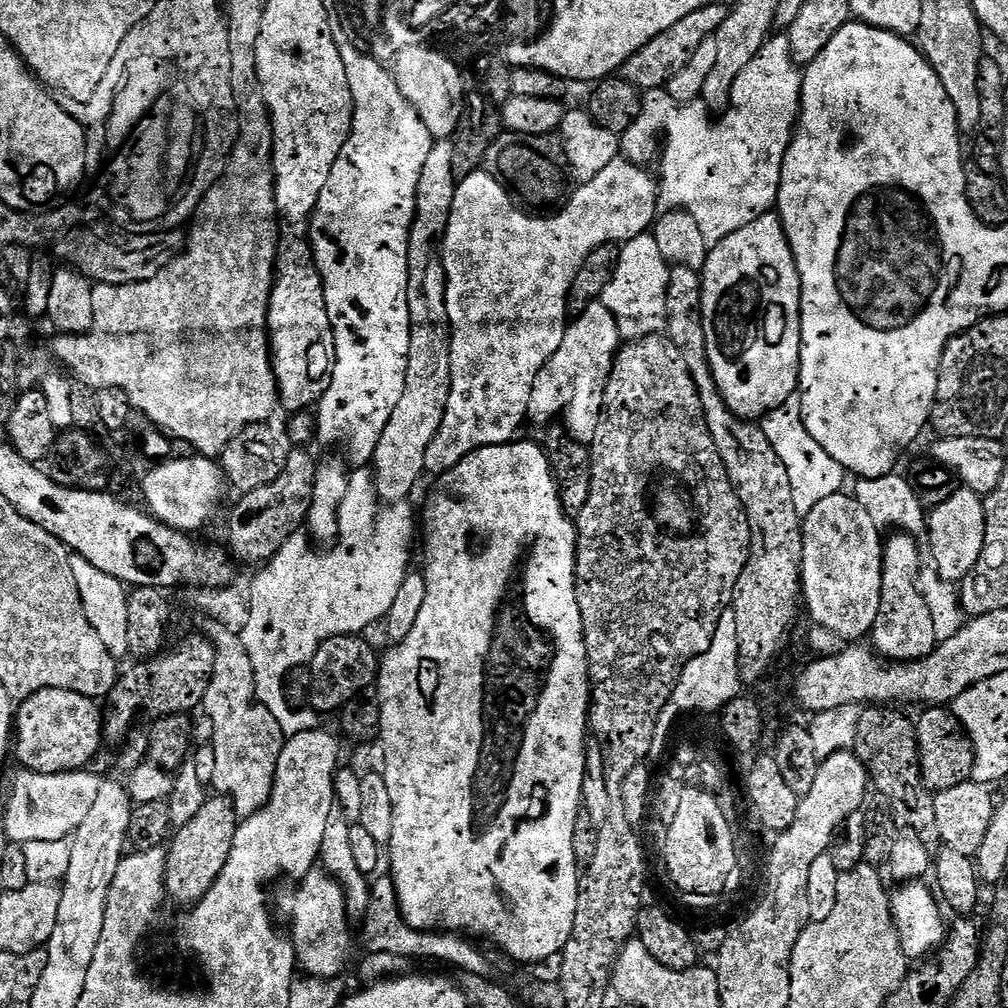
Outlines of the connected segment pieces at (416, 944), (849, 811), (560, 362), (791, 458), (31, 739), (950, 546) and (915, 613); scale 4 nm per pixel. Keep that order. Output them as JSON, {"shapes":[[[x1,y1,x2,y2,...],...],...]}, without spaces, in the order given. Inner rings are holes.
{"shapes":[[[377,877,371,885,371,898,362,922,364,923,362,942,367,953,398,954,409,960,428,958,461,968,461,973,469,976,487,977,489,975,487,958,470,944,471,941,455,933,414,931,401,914,400,903,397,902,397,891,394,890,391,877,382,877]],[[855,751,835,752,833,756,823,757,818,778,814,778,810,794,802,798,800,809,794,818,794,826,788,829,792,845,797,848,798,854,808,856,808,860,825,855,828,841,844,825,846,818,865,807,864,795,867,794,868,788,870,792,868,769,857,758]],[[593,302,586,306,586,310,582,310,578,315,565,327,564,337,562,338,562,346,558,346,558,350,554,350,554,354,544,363,542,370,538,374,538,378,534,378,534,390,530,390,530,406,528,407,528,415,534,421,537,420,538,423,547,425,549,422,547,420,552,420,555,416,560,416,563,412,568,412,568,420,572,424,577,424,578,427,584,428,588,424,588,420,603,417,604,414,604,391,608,385,608,379,612,373,612,367,616,361,616,354,620,351,622,347,622,337,618,326,616,325,616,320,611,316,606,310,606,306,602,302]],[[799,395,792,396,785,404,778,406,778,410,763,417,762,427,770,446,774,446,774,454,782,458,782,466,786,466,786,474,790,474,790,490,794,490,794,506,801,514,814,510,818,502,823,502,845,487,844,467,834,462,834,458,830,458,830,454,826,454,826,450,822,450,822,446,818,446,818,442,810,438,802,422]],[[42,690,19,705,14,716,14,752,23,767,42,775,58,775,60,772,79,772,89,767,88,763,100,752,105,743,104,718,95,699,91,696,74,694,74,690]],[[957,487,946,502,931,509,926,516,926,537,932,547,935,575,949,582,963,582,974,570,986,542,986,514,984,500,969,488]],[[892,534,889,535,892,537,887,537,886,543,884,545,884,573,882,574,882,606,880,607,880,613,878,614,878,618,874,622,874,626,872,627,872,631,870,633,870,644,873,649,885,661,895,662,898,664,907,664,911,660,921,660,922,658,926,658,930,655,932,651,936,648,938,643,938,637,936,635,936,631,934,630,934,618,930,614,930,606,926,606,926,598,924,597,921,585,918,581,921,579,922,571,920,572,920,552,915,548,914,545,911,544,909,537,904,534]]]}

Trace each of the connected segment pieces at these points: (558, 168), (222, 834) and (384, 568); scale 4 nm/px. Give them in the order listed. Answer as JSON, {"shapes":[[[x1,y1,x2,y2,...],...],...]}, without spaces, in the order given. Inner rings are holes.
{"shapes":[[[501,131,490,150,486,150,482,168,503,188,511,189,515,199,528,210,559,209,569,199,574,188,574,177,568,166,564,141,556,134,517,136,515,132]],[[216,794,205,799,202,810,185,824,175,829,166,852,164,883,169,897,172,896,183,906,198,903,214,886,230,858,232,843,236,837,238,817,231,803],[172,848,172,849,171,849]],[[355,469,349,475,346,496,339,507,339,522,336,525,338,540,334,548,330,552,315,552,307,531,298,530,251,579,250,619,241,640,254,668,256,697,277,719,285,737,315,732,321,727,318,712,310,708,296,710,294,708,297,707,286,696,284,682,290,670,309,665,318,646,331,637,361,635,366,628,385,619,410,572,408,566,414,542,414,520,409,505,382,508,379,513,378,506,380,499,373,471]]]}

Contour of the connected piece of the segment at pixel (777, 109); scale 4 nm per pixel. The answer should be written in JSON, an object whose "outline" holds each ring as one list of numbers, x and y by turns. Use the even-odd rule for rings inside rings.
{"outline":[[773,35,762,46,762,50,758,50,758,54,754,58,754,62,750,62,750,66,746,66,746,70,742,70,742,74,738,74,738,78,734,82,734,90,732,91,732,103,727,112,719,117,717,124,711,124,710,113,703,103,678,105,669,98,664,88,655,88,653,92,643,93,640,102,640,117,634,122,634,126,630,126,630,130,622,133,622,152,627,159,633,164,641,166,647,165,647,160,652,159,656,154,656,143,660,140,660,135,664,135,664,153,660,156,660,172,658,171,658,204,664,210,683,210,694,218,694,222,698,222,698,226,702,230,705,240,709,245,717,244,722,238,726,238,730,234,734,234,734,230,742,230,742,226,750,226,750,222,754,222,758,218,769,215,775,209,776,199,778,198,778,190,780,189,780,175,782,174,782,162,786,158,788,148,792,144,792,133,796,130,796,122,800,119,800,95,802,94,802,68,801,65,794,62,792,51,790,50,790,42,787,35]]}

